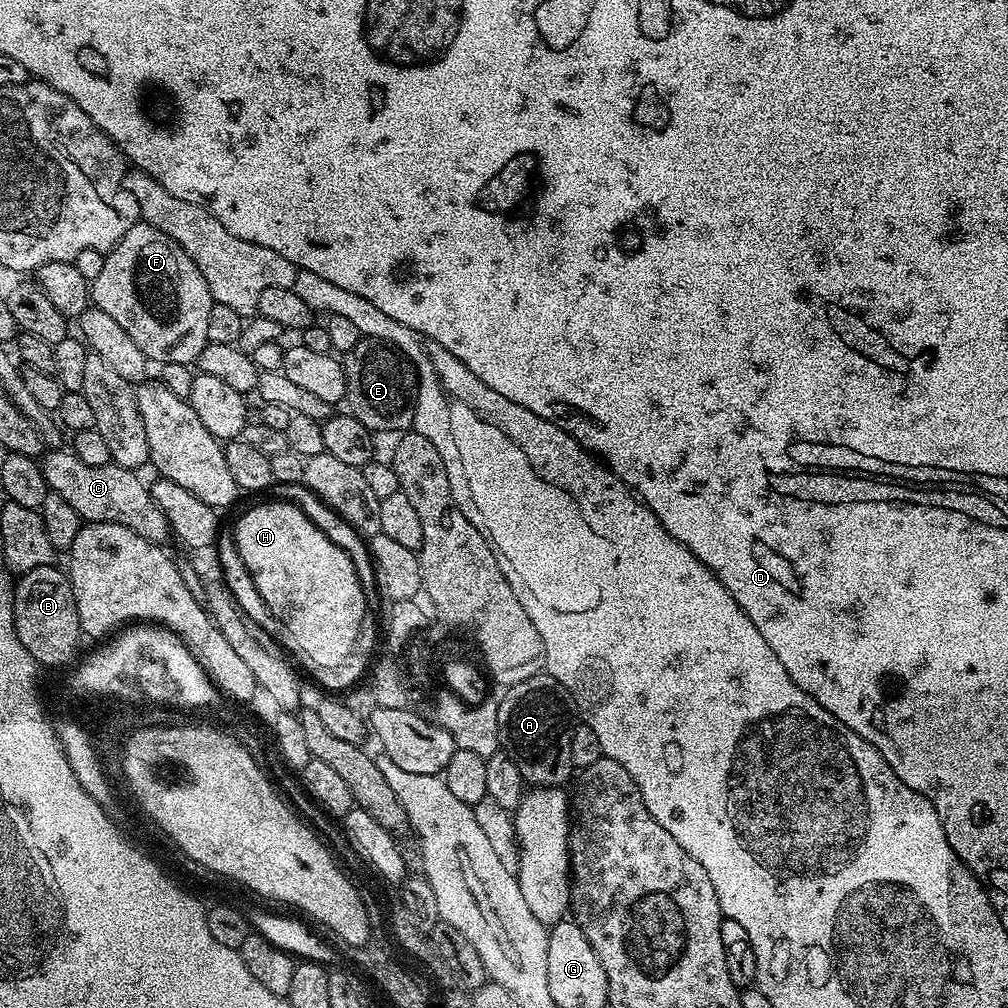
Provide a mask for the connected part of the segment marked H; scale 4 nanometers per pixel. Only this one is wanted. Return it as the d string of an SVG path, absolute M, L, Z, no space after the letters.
M256 504L249 512L242 513L240 521L237 522L236 528L234 527L234 543L238 546L238 552L242 554L242 562L250 574L250 578L254 578L254 586L258 586L258 594L264 599L268 609L272 611L273 617L284 623L285 630L292 635L293 642L304 651L304 656L308 659L308 662L327 668L340 666L352 653L356 645L356 638L360 633L360 626L366 618L364 588L360 585L360 576L356 573L355 562L302 509L295 508L292 504Z

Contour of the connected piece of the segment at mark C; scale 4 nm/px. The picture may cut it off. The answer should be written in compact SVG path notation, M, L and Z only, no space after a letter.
M70 450L45 451L42 456L42 467L49 489L56 492L58 498L70 502L70 506L78 510L81 521L94 524L121 524L126 526L126 530L134 530L134 534L146 538L151 544L163 545L164 539L169 539L170 529L166 522L166 514L162 514L158 502L154 502L151 487L147 483L143 484L133 469L123 468L114 463L106 466L86 466L86 462L78 462L78 458Z

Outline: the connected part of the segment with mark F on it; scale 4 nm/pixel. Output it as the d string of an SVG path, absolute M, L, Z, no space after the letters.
M133 222L130 230L126 230L122 239L106 253L102 271L98 278L90 281L90 300L95 307L106 310L106 314L110 314L110 318L114 318L114 322L130 334L138 350L142 350L142 354L157 365L170 362L195 365L209 343L206 326L214 301L206 286L206 278L202 278L198 266L194 266L186 250L182 250L174 238L149 224Z

